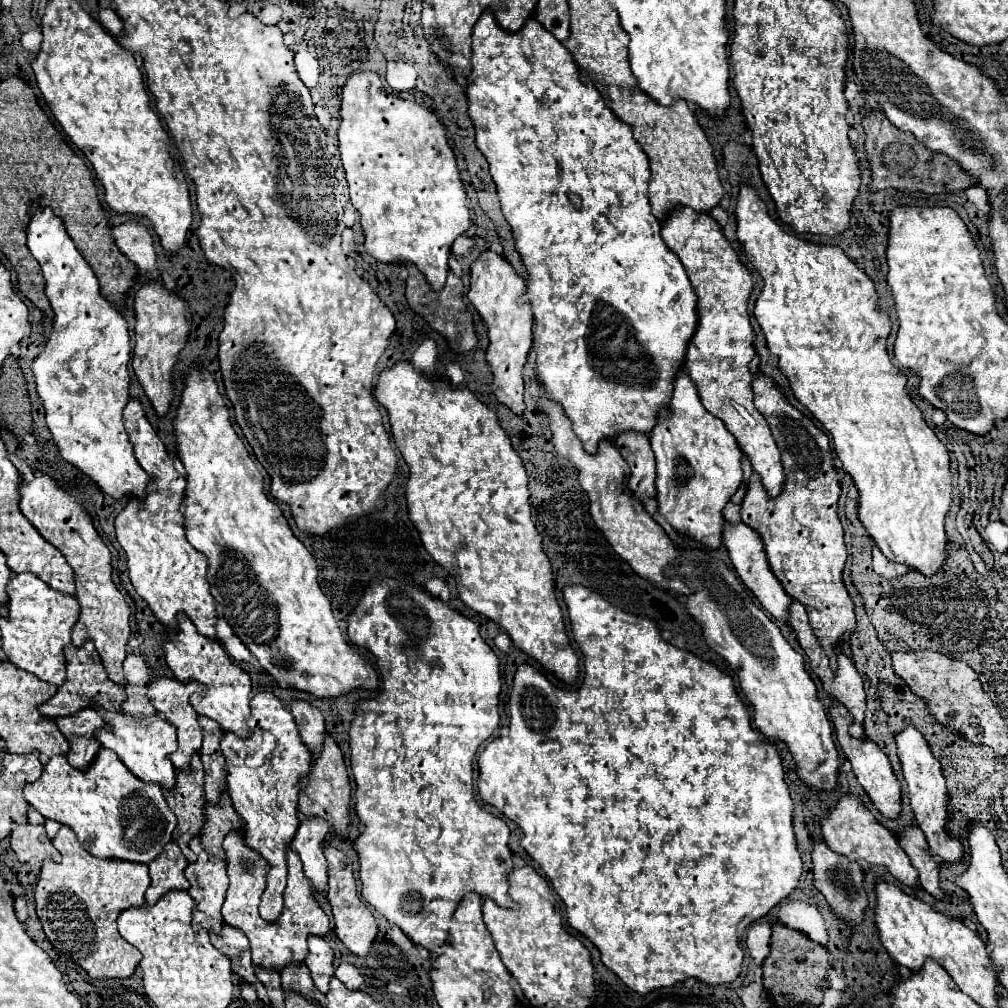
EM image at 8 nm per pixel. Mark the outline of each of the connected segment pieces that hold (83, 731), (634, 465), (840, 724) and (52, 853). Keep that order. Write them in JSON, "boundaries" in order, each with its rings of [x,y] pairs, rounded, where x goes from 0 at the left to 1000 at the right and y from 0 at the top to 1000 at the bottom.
{"boundaries":[[[[90,702],[80,704],[66,712],[57,712],[55,718],[70,738],[66,756],[72,762],[78,762],[82,766],[82,762],[86,762],[86,758],[94,754],[94,752],[88,752],[88,738],[90,738],[90,750],[94,750],[94,746],[98,746],[100,742],[100,738],[94,732],[94,724],[108,722],[108,718],[102,714],[102,710],[98,710]]],[[[618,429],[608,440],[624,460],[624,484],[630,496],[640,498],[650,492],[650,452],[644,442],[644,435],[634,429]]],[[[828,710],[826,712],[828,718],[828,726],[830,726],[830,734],[834,738],[834,744],[838,748],[838,752],[844,756],[846,766],[850,770],[850,776],[856,780],[856,784],[862,788],[866,800],[878,810],[878,812],[892,812],[894,808],[894,778],[888,772],[886,764],[884,764],[884,756],[882,752],[860,732],[860,734],[850,734],[842,728],[842,712],[838,710]]],[[[33,817],[15,819],[11,825],[11,841],[21,857],[27,857],[31,853],[43,855],[49,851],[59,855],[59,845],[47,831],[43,819],[33,819]]]]}

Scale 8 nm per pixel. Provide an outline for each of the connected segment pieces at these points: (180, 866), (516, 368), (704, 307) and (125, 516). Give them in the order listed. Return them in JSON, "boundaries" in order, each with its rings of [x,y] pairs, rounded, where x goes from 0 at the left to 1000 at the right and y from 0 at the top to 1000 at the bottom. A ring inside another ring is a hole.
{"boundaries":[[[[168,835],[164,843],[150,853],[148,857],[148,869],[150,869],[150,879],[144,885],[144,897],[156,897],[158,889],[170,883],[186,883],[188,873],[184,871],[182,863],[186,861],[186,853],[180,847],[176,835]]],[[[487,248],[477,250],[477,254],[467,262],[467,286],[463,290],[465,300],[475,310],[477,317],[483,321],[483,351],[481,357],[489,369],[489,391],[493,399],[501,401],[513,413],[519,411],[519,363],[527,345],[529,315],[523,304],[515,304],[513,296],[521,288],[521,278],[509,268],[509,264]]],[[[672,206],[660,218],[656,234],[662,246],[668,248],[680,264],[691,292],[693,323],[682,345],[680,369],[689,379],[699,407],[717,417],[721,427],[729,431],[735,448],[743,454],[745,464],[753,470],[763,494],[769,494],[777,486],[779,478],[775,450],[765,433],[761,417],[747,401],[745,389],[747,371],[743,361],[749,355],[749,345],[741,300],[749,286],[747,274],[717,234],[713,222],[703,212],[691,212],[686,206]]],[[[128,397],[122,409],[124,427],[134,444],[134,454],[148,470],[146,492],[142,496],[130,494],[130,498],[118,508],[114,516],[116,536],[126,552],[128,573],[134,587],[152,605],[152,611],[168,623],[176,621],[176,609],[184,607],[193,619],[195,627],[203,633],[213,633],[215,605],[213,595],[205,579],[205,554],[197,550],[184,534],[184,514],[180,510],[180,498],[184,488],[184,474],[174,466],[162,438],[144,415],[142,403],[136,397]]]]}

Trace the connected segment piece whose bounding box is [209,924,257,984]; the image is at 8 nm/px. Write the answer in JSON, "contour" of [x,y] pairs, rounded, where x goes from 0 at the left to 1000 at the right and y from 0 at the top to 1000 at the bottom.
{"contour":[[[221,917],[219,927],[207,927],[209,929],[209,937],[221,944],[223,948],[227,948],[229,952],[229,960],[231,964],[245,976],[253,976],[255,968],[253,968],[253,960],[249,954],[249,944],[247,944],[247,933],[245,929],[235,923],[229,921],[225,917]]]}

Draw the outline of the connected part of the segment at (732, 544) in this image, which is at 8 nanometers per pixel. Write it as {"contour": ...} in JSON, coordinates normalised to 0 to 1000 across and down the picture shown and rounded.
{"contour":[[[719,518],[719,526],[717,526],[717,540],[723,548],[723,554],[727,558],[727,563],[733,571],[733,575],[749,589],[749,593],[755,597],[755,601],[769,613],[769,615],[775,615],[775,617],[783,617],[783,601],[785,601],[785,593],[777,587],[777,583],[773,581],[773,575],[769,575],[763,560],[761,560],[761,552],[757,548],[757,538],[753,536],[751,528],[745,526],[741,520],[723,520]]]}

